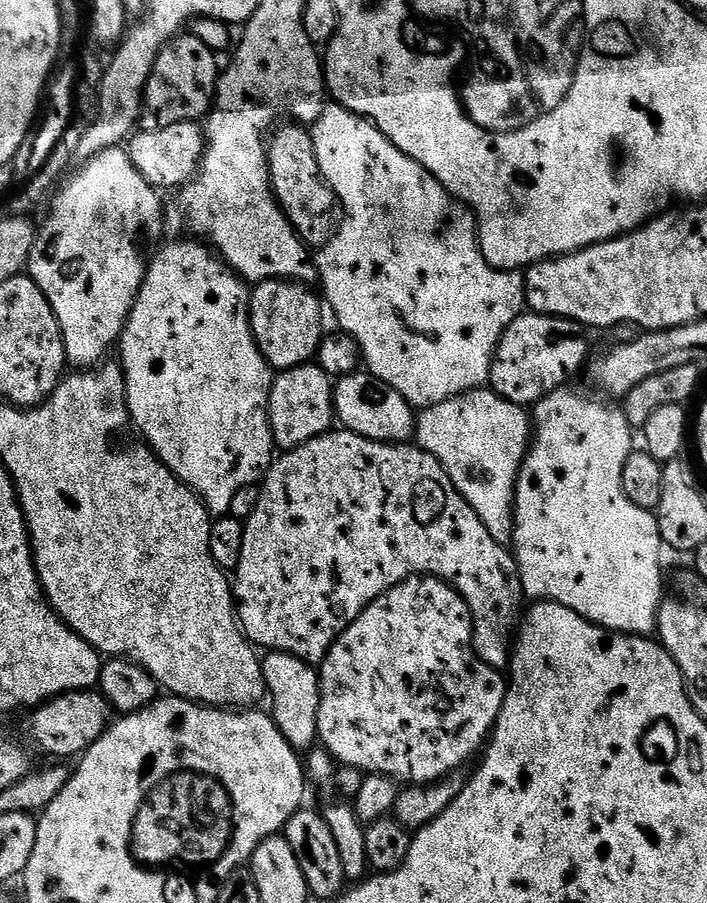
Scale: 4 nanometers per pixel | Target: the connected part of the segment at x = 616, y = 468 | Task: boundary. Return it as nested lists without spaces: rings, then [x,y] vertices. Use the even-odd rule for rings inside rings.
[[[565,386],[546,394],[534,405],[531,413],[531,423],[534,425],[534,435],[531,437],[531,447],[528,449],[528,457],[520,471],[520,477],[516,483],[516,525],[512,535],[511,547],[514,549],[516,565],[520,568],[520,577],[524,587],[525,597],[536,602],[551,602],[561,604],[574,614],[589,620],[591,624],[597,624],[599,628],[606,628],[610,632],[627,632],[630,636],[651,637],[656,632],[656,619],[660,613],[660,605],[665,599],[664,572],[660,569],[660,548],[662,541],[655,512],[642,510],[642,506],[634,506],[630,498],[626,498],[626,490],[622,490],[622,469],[626,467],[626,458],[634,451],[632,436],[634,430],[629,426],[619,407],[611,408],[584,392],[579,392],[573,386]]]

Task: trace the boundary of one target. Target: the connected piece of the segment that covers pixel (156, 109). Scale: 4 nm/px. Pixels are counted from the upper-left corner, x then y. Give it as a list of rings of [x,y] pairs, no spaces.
[[[180,34],[169,40],[160,49],[160,57],[152,65],[152,73],[144,88],[143,131],[162,130],[178,122],[203,121],[216,94],[216,60],[217,53],[211,52],[206,42],[202,42],[197,36]]]

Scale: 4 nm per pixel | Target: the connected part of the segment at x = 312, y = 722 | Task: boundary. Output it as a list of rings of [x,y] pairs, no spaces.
[[[269,651],[263,657],[266,696],[272,699],[270,715],[282,738],[297,750],[308,750],[318,740],[318,706],[320,705],[320,674],[302,658],[285,652]]]

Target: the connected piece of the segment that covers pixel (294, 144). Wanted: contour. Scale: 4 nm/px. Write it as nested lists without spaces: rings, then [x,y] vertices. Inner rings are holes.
[[[295,122],[285,125],[285,128],[277,127],[266,144],[268,178],[272,181],[272,193],[276,195],[280,209],[284,211],[300,239],[309,249],[319,250],[335,236],[342,219],[342,208],[318,166],[311,131]]]

